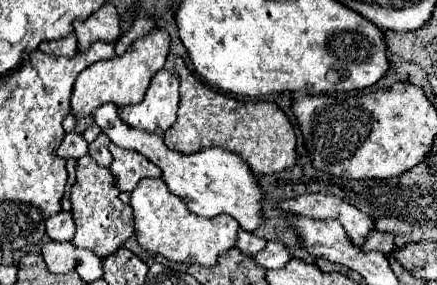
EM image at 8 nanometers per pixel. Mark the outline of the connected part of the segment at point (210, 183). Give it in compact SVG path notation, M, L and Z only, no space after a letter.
M110 104L100 106L94 112L94 122L102 128L102 132L116 146L136 150L136 152L144 154L150 162L154 162L162 170L162 178L168 184L170 192L178 194L194 214L206 216L206 218L214 218L218 214L228 214L228 216L236 218L240 228L244 228L246 232L254 232L258 228L258 224L262 222L264 192L258 188L258 180L254 178L252 170L238 154L226 152L222 148L206 148L206 150L200 150L194 154L182 154L182 152L170 150L168 146L164 146L162 136L142 132L142 130L136 130L136 128L130 128L128 124L124 124L118 116L118 108L110 106Z

